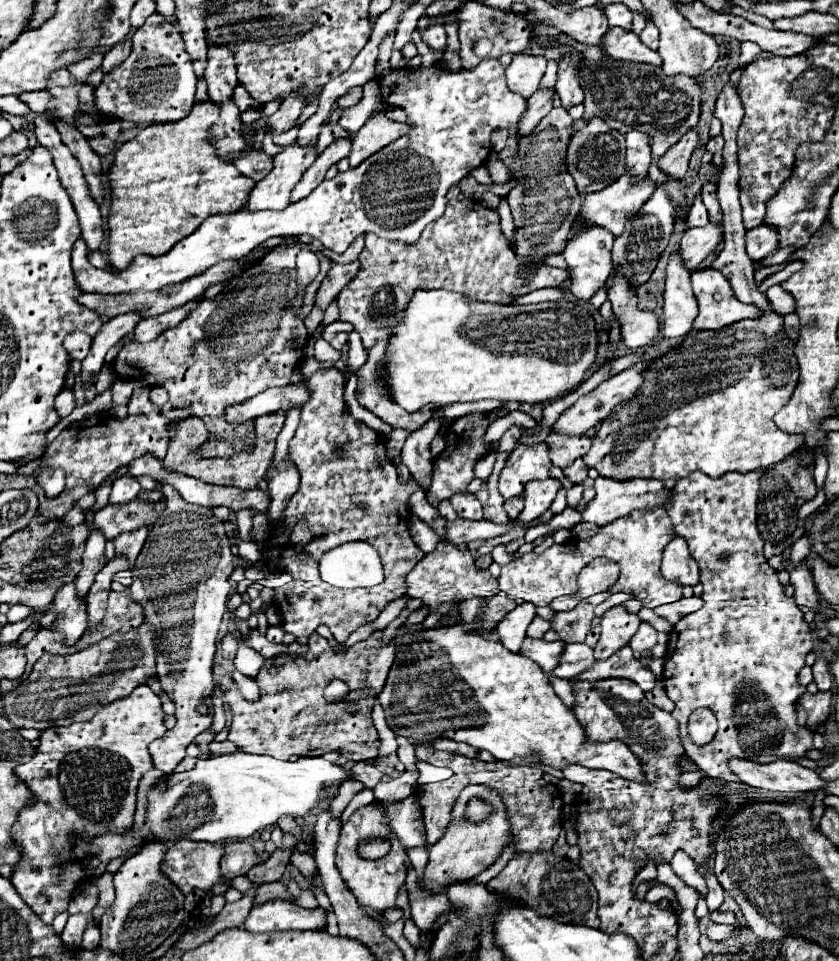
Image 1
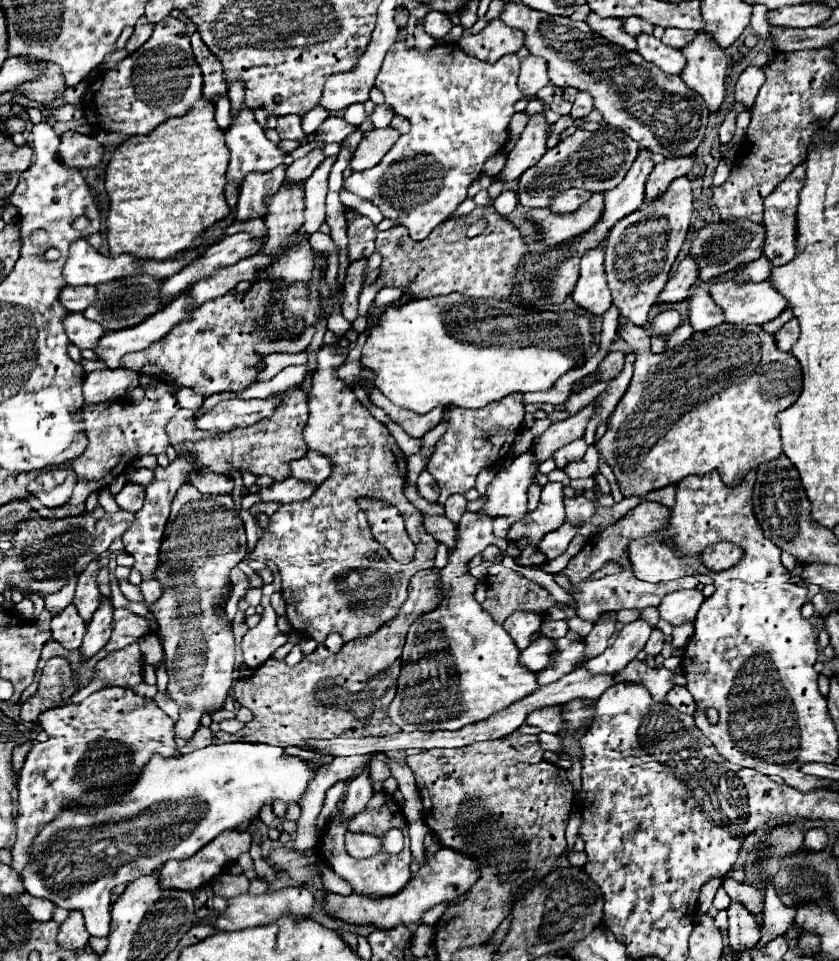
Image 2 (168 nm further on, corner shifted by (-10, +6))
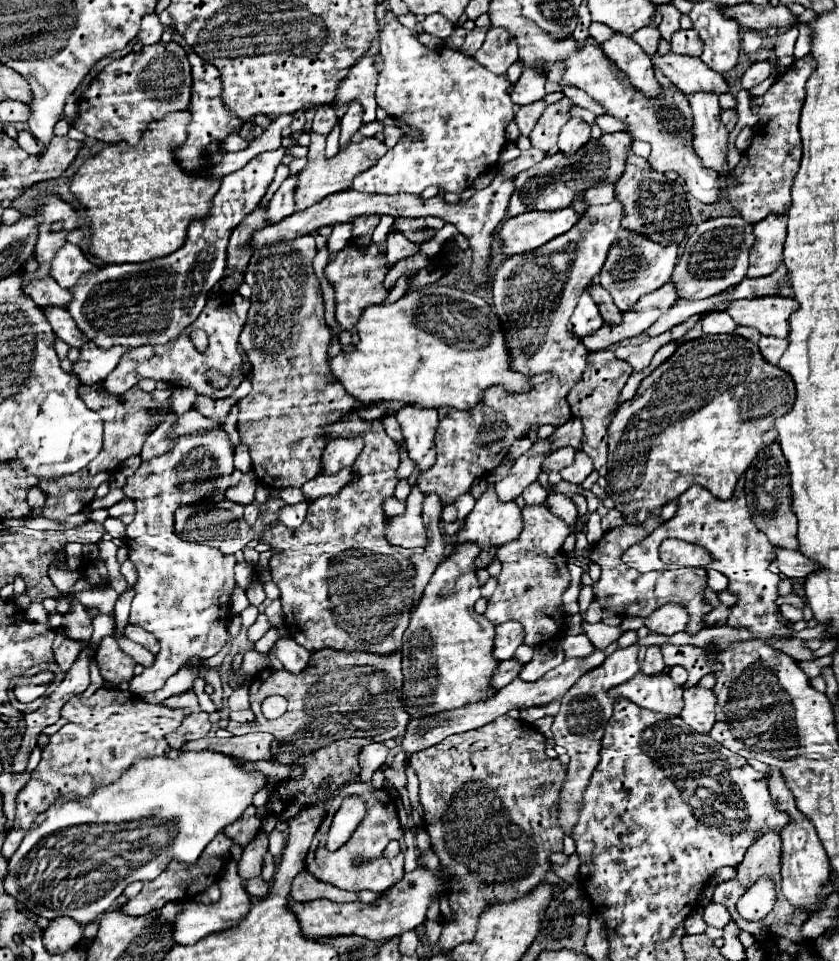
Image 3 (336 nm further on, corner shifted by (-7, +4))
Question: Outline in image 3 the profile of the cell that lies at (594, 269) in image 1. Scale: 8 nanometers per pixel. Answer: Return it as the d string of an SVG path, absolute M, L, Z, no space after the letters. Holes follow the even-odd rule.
M584 291L580 301L578 301L578 307L574 311L574 315L570 317L570 323L568 323L568 331L582 339L594 331L598 331L598 327L602 327L602 317L598 313L598 307L594 303L594 299L590 299L590 293Z

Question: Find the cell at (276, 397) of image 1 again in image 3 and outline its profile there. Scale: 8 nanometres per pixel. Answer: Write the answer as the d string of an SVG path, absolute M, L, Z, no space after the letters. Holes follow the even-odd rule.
M190 409L188 413L184 413L176 419L176 423L168 431L168 435L174 439L174 437L182 437L182 435L188 435L190 431L200 431L200 429L206 429L206 427L218 427L218 421L204 417L196 409Z

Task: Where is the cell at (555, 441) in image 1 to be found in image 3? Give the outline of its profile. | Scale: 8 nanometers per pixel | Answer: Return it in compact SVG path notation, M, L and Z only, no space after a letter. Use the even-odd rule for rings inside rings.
M562 447L562 449L554 451L554 453L550 453L544 459L542 469L546 473L550 473L550 471L562 471L564 467L568 467L574 461L574 453L576 453L576 449L572 449L572 447Z

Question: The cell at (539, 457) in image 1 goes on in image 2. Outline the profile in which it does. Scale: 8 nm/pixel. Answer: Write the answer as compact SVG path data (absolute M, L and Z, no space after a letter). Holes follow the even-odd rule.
M525 451L513 459L507 471L497 473L487 487L487 503L481 507L483 513L505 515L511 523L519 521L527 511L527 489L535 485L539 463L533 451Z

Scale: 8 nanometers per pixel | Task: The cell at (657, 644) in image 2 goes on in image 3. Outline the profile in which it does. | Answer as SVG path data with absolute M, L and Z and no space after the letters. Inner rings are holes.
M648 647L646 651L646 657L640 665L640 673L644 675L660 675L664 671L664 659L662 659L662 653L660 653L660 647Z

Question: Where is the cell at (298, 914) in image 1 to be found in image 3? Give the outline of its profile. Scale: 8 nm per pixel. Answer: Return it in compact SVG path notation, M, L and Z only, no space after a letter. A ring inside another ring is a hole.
M230 861L226 867L224 867L224 875L222 879L218 881L220 885L220 891L222 891L222 897L218 903L212 903L212 905L204 905L204 903L196 903L196 901L186 901L182 905L182 911L178 913L176 917L176 923L174 923L174 941L180 943L180 945L194 945L198 943L198 939L214 933L214 931L224 931L224 929L230 929L234 927L238 921L242 921L242 917L246 917L248 909L250 909L250 901L248 901L248 895L246 891L242 889L242 879L238 875L237 862Z

